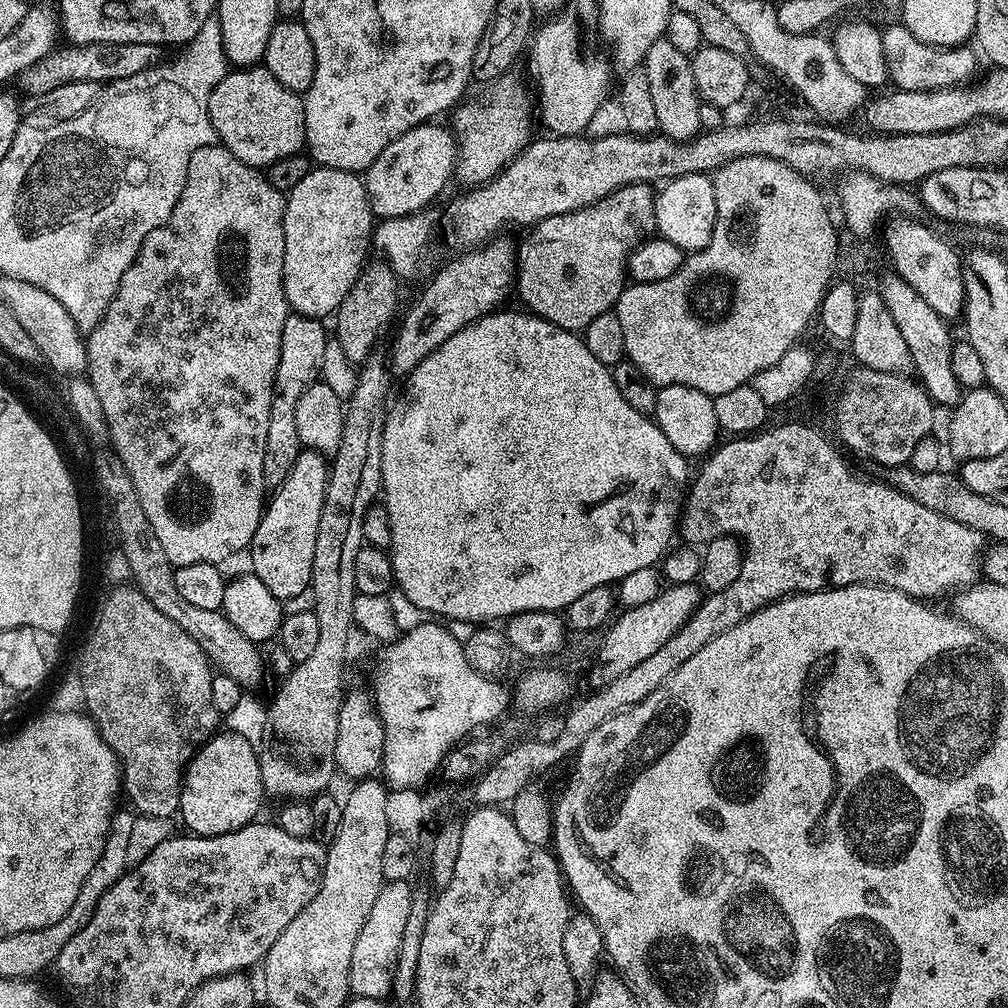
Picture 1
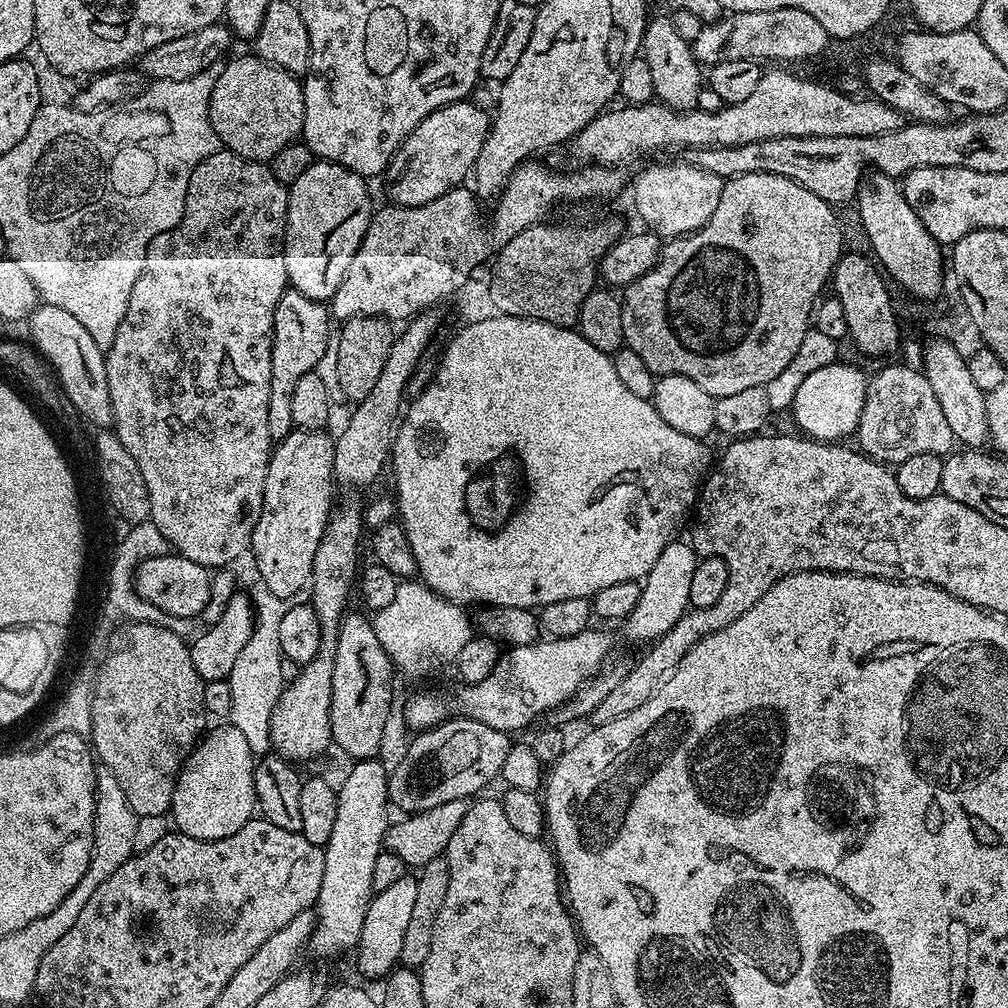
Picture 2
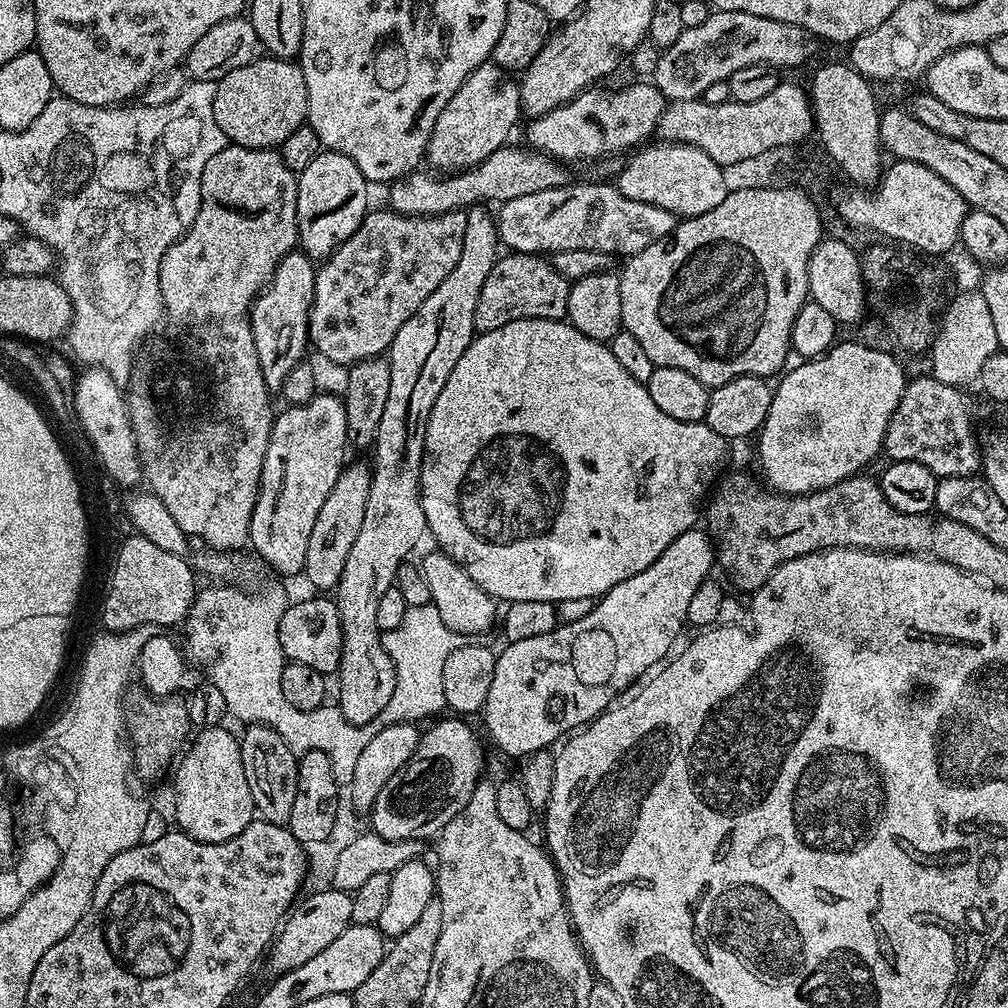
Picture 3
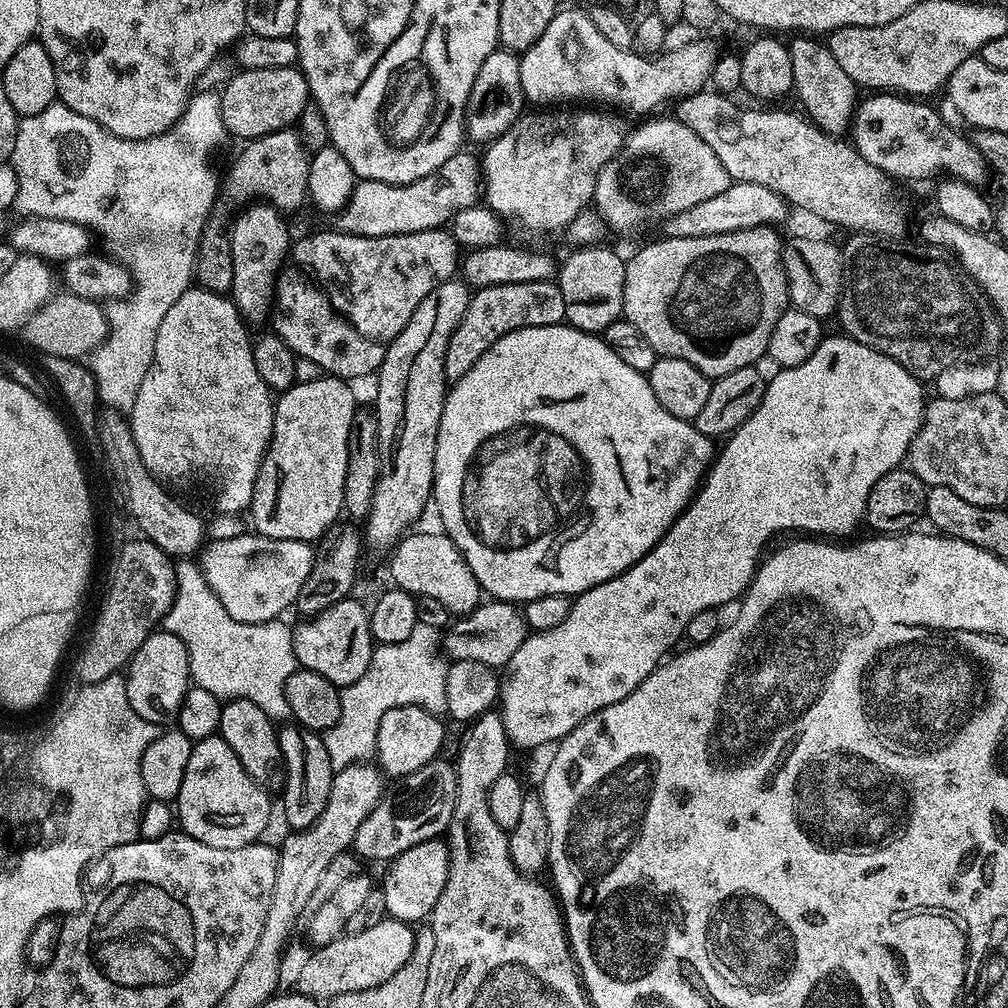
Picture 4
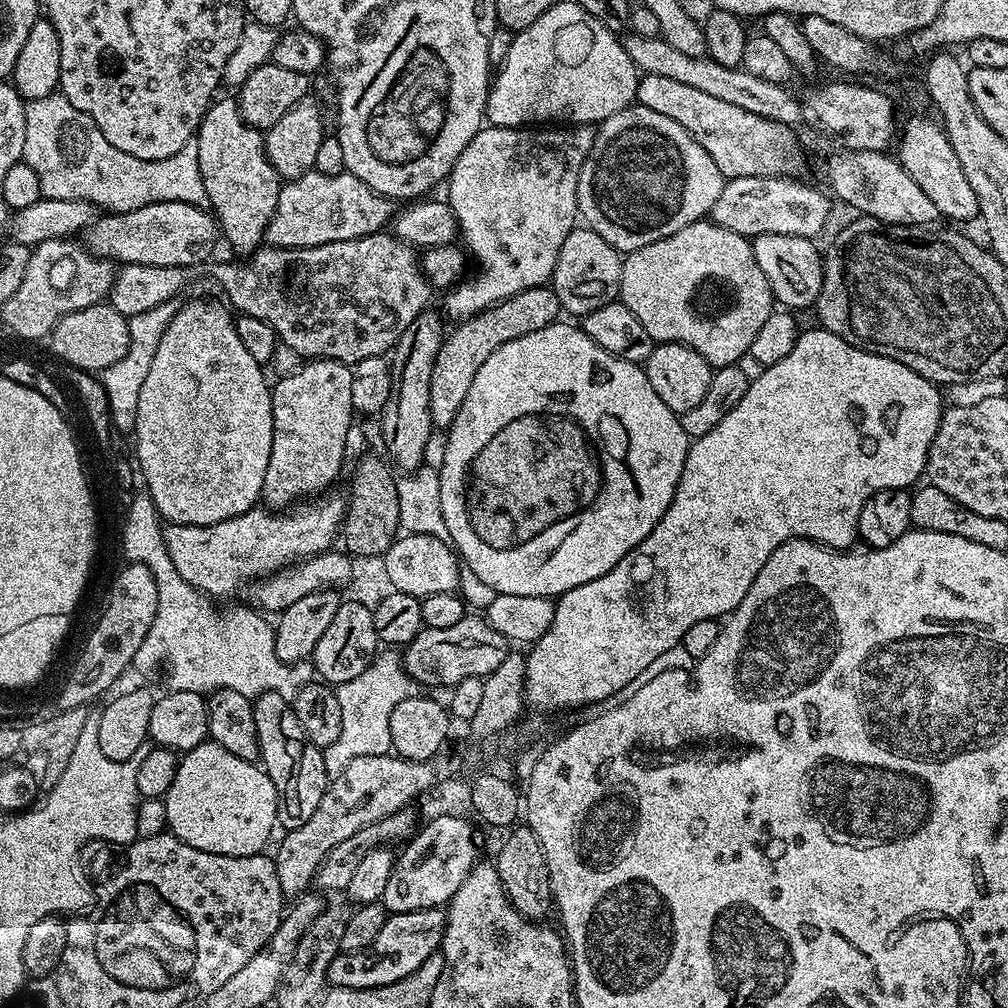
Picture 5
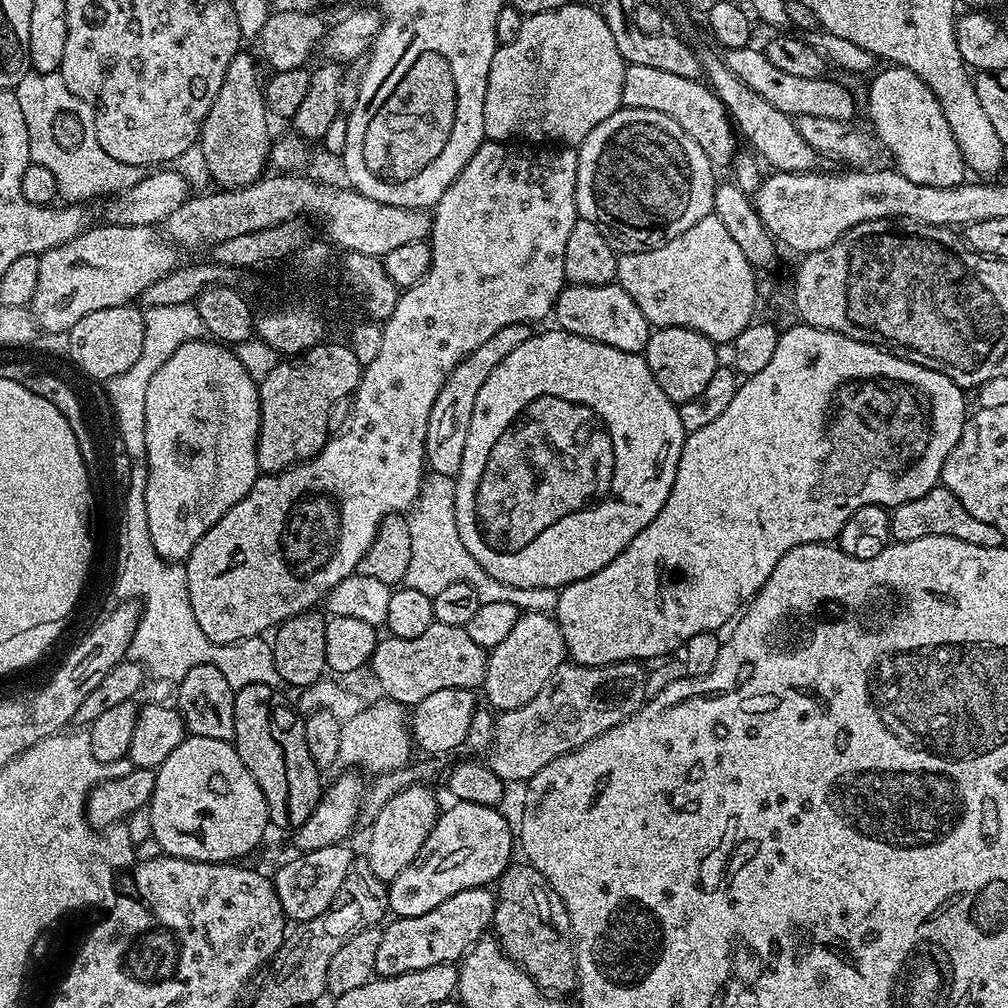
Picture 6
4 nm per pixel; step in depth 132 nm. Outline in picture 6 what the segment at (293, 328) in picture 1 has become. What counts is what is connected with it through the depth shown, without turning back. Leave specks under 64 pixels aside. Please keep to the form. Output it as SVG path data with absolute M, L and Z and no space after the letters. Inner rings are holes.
M241 50L226 66L226 75L222 77L222 86L210 106L210 114L206 114L204 124L200 127L198 146L202 150L202 158L206 158L208 175L213 185L221 189L244 188L248 184L261 179L265 175L266 165L270 160L270 153L274 143L274 136L268 133L270 113L264 107L264 89L261 77L256 77L257 59L251 51Z

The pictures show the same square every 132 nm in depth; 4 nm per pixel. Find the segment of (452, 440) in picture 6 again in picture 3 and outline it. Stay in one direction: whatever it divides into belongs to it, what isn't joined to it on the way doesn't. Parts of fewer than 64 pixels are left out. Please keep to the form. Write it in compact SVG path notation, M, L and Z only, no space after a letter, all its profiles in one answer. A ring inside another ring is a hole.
M509 251L504 255L497 259L490 274L486 274L482 294L478 294L478 306L474 310L476 332L498 330L498 326L515 320L564 320L568 315L570 281L553 266L551 259L530 252Z

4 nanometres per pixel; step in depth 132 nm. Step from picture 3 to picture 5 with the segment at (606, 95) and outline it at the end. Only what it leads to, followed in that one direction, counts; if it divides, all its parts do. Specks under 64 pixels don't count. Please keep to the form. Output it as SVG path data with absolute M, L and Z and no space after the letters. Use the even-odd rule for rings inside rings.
M484 126L481 127L478 134L474 134L474 138L468 143L466 150L462 150L462 154L458 154L458 162L454 162L452 172L448 175L446 181L446 189L448 188L446 202L452 207L452 213L456 215L458 236L462 241L463 247L467 249L471 259L475 261L475 263L476 260L480 263L480 269L477 270L476 276L469 275L445 295L449 296L444 300L445 309L443 308L443 311L447 313L449 317L452 315L454 318L453 321L461 322L468 320L470 317L478 315L482 310L491 308L493 304L496 304L500 300L510 298L522 290L543 288L551 281L552 271L558 262L558 250L562 250L562 242L566 242L566 234L570 234L573 228L577 227L578 224L578 209L576 207L578 180L582 166L594 146L595 137L596 128L592 126L576 126L573 128L568 126L544 126L539 130L533 130L528 126L523 128L494 128Z

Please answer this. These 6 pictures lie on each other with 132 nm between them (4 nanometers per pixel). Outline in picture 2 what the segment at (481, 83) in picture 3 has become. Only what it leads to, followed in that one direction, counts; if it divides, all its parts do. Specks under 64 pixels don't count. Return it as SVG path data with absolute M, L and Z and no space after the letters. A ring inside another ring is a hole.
M465 98L434 110L398 146L388 163L388 200L402 206L422 206L442 198L452 188L459 188L469 179L478 150L490 127L489 113L484 113L471 99Z

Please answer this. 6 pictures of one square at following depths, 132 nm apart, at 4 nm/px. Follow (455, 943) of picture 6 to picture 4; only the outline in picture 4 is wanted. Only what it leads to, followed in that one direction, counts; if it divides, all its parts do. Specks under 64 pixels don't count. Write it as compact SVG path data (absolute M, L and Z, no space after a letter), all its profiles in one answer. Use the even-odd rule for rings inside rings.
M385 918L360 932L349 931L326 946L309 951L300 973L296 976L295 991L311 996L317 1002L327 1002L338 994L350 994L354 990L366 990L386 982L406 964L406 958L414 950L416 933L411 923Z

